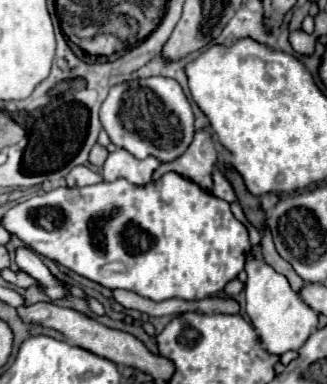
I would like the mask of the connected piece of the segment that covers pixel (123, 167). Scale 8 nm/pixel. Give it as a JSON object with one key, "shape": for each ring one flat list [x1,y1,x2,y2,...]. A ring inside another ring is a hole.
{"shape":[[116,149,104,161,102,177,104,177,104,181,116,181,116,179,124,177,130,183,144,185,152,179,152,173,156,171,158,165,160,165,160,161,154,159,154,157,140,161,132,153,128,153,126,149]]}

